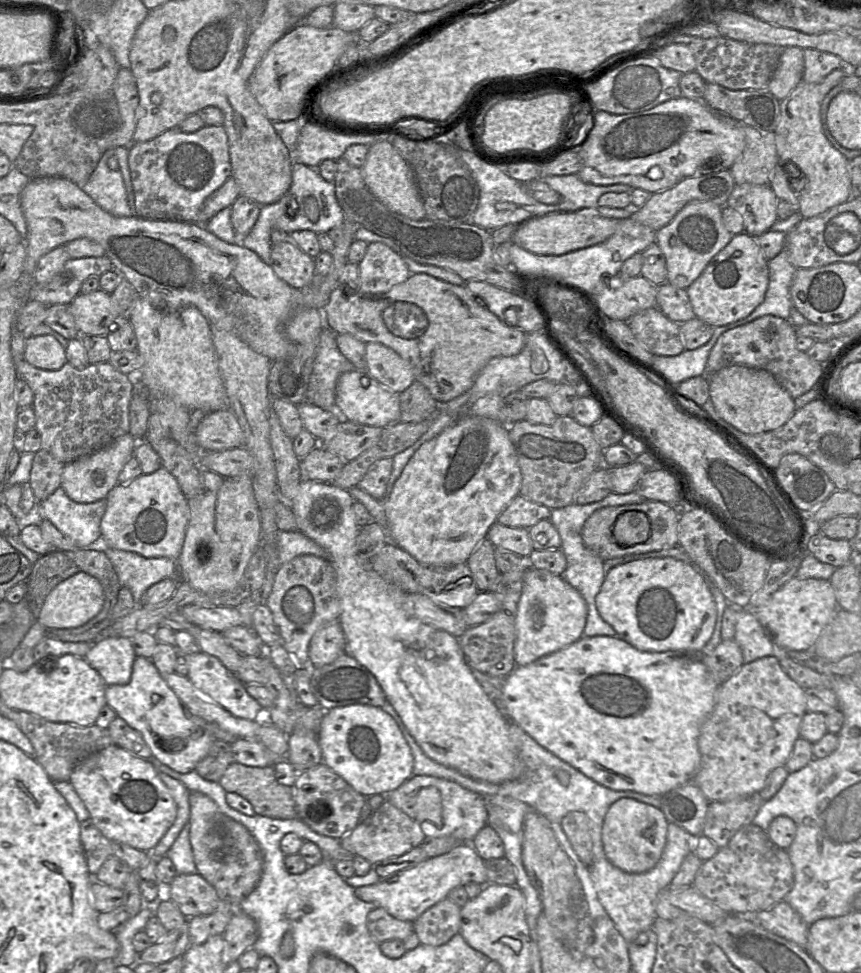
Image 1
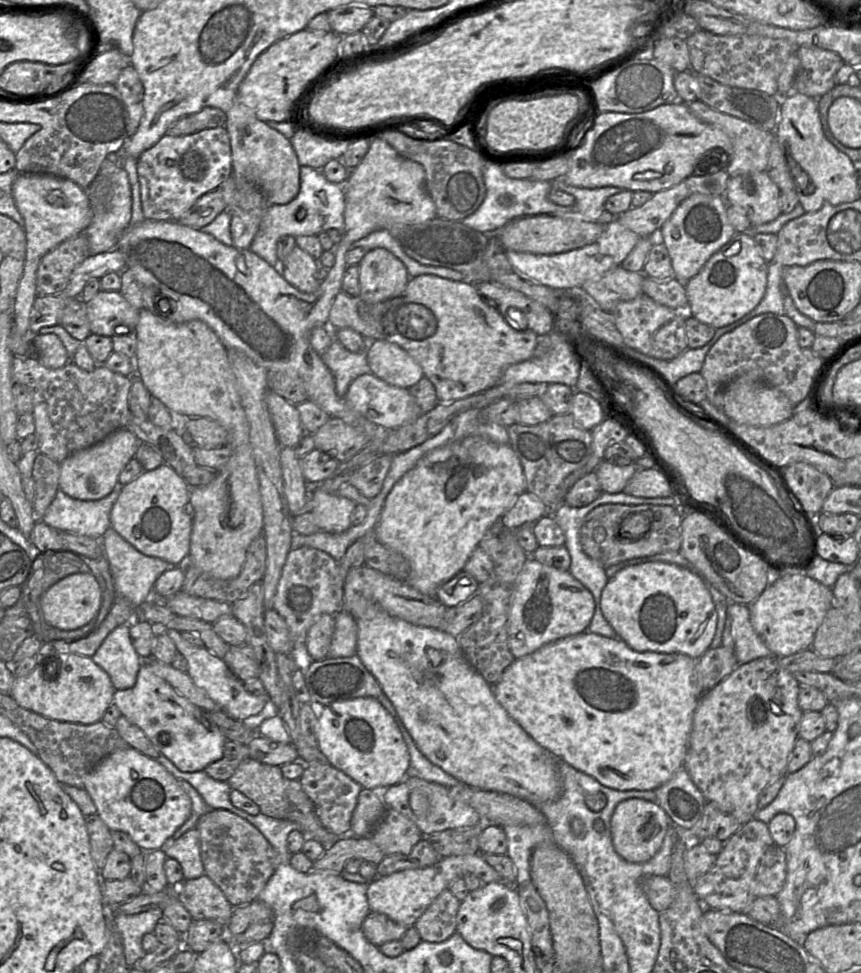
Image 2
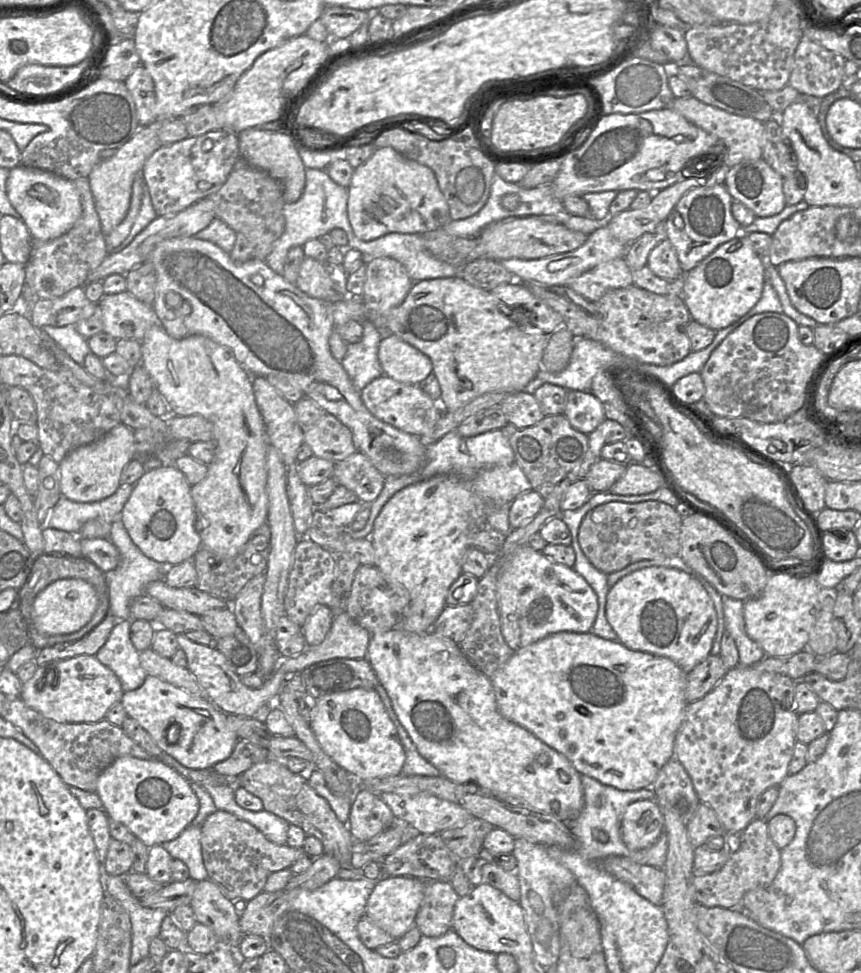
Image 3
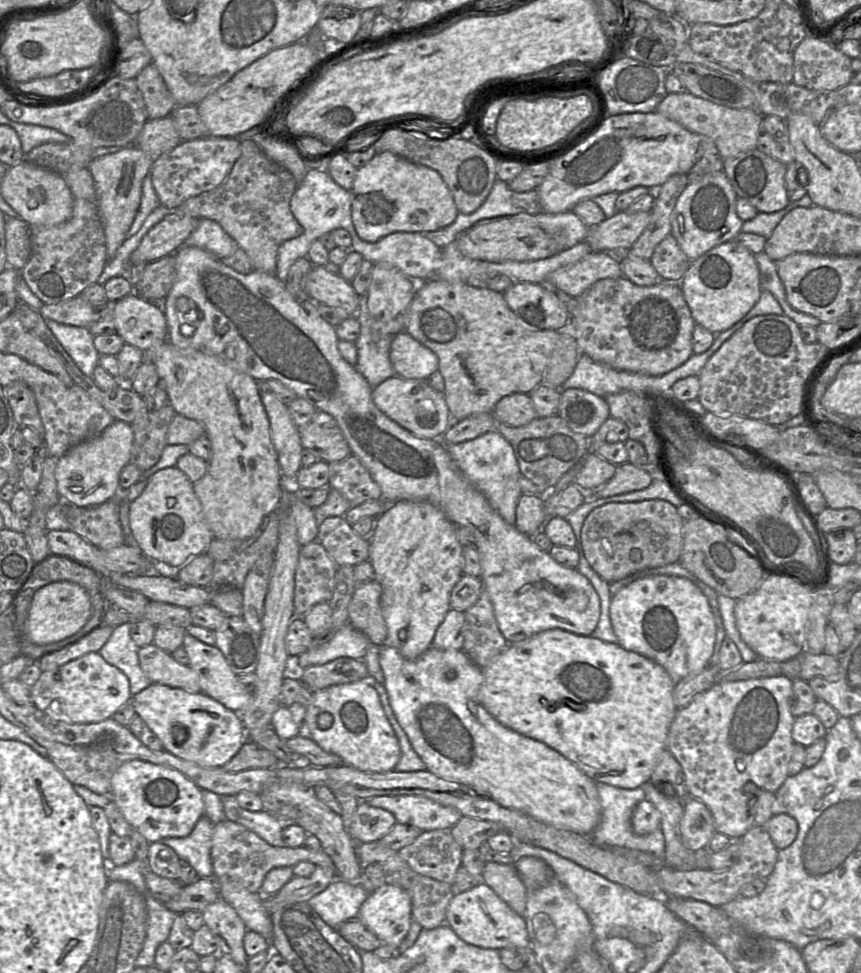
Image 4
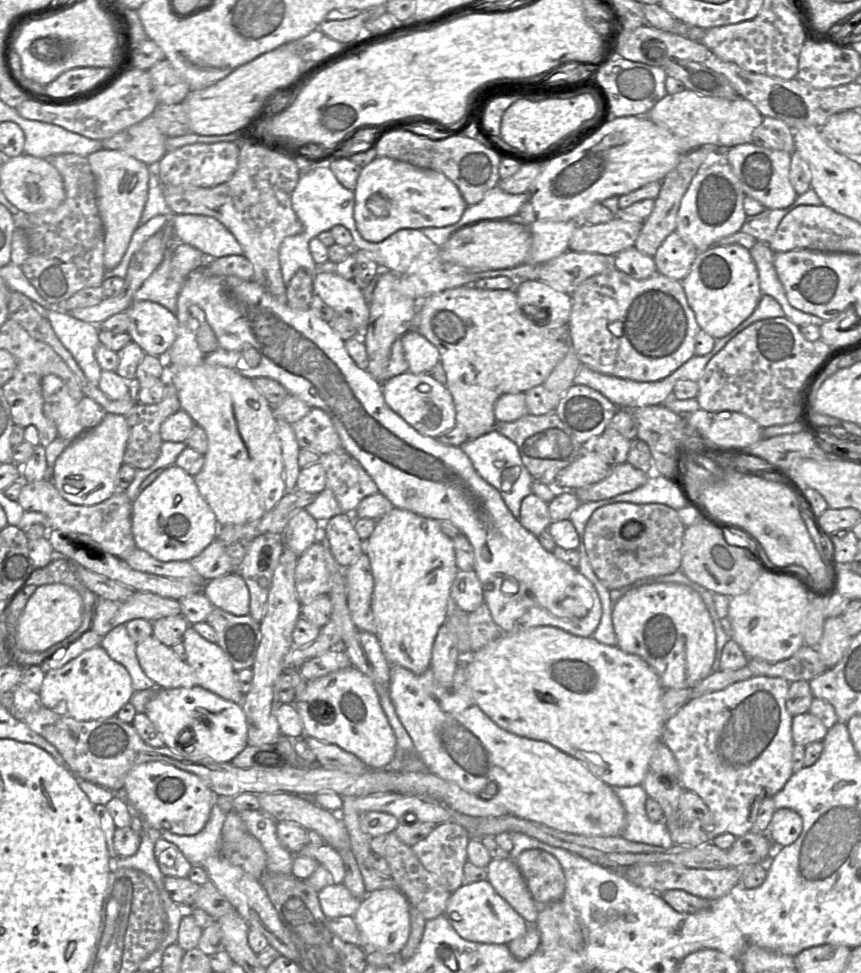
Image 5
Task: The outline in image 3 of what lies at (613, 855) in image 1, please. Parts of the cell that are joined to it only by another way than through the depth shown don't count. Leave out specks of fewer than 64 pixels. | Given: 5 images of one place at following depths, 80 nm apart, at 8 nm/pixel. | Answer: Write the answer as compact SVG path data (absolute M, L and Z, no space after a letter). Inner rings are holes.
M654 799L629 804L623 813L621 837L630 850L654 844L664 831L662 809Z

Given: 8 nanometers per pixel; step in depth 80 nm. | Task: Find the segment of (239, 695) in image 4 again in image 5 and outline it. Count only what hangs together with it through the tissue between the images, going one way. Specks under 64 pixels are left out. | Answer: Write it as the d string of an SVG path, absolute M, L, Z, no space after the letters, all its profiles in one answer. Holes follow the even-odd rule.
M191 626L184 632L182 642L187 652L187 664L194 669L198 686L217 694L223 699L241 703L245 695L239 689L236 671L222 648L216 643L207 641Z

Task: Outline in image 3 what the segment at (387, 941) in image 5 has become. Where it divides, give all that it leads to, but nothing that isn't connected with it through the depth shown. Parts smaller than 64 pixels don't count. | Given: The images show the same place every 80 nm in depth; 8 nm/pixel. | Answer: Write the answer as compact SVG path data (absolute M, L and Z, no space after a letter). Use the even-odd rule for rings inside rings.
M382 876L368 898L365 915L377 926L398 940L413 925L424 896L426 881L411 876Z

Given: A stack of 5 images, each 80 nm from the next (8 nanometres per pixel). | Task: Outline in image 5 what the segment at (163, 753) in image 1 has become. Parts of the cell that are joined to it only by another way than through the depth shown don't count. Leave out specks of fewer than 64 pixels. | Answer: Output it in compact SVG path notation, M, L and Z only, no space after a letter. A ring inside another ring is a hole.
M198 685L192 688L157 688L144 713L161 733L165 746L192 761L231 762L248 745L247 721L242 706ZM185 729L194 733L190 744L182 732Z

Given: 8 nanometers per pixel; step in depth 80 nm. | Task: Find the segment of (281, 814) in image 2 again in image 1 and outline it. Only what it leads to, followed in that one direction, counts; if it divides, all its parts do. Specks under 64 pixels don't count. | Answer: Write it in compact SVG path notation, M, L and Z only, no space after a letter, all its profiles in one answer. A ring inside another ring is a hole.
M234 762L228 766L219 784L226 792L237 793L248 800L258 815L276 819L298 819L292 787L276 780L274 767L248 766Z

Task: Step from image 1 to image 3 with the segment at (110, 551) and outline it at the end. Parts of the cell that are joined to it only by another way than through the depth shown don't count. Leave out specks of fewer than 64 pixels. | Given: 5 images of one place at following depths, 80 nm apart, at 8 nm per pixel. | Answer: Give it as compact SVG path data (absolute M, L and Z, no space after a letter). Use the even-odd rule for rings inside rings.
M121 518L112 523L109 540L118 549L120 559L114 569L105 572L105 581L109 596L109 611L107 614L111 614L117 619L130 620L132 601L137 596L145 594L145 589L150 582L163 579L167 571L174 565L161 564L147 557L132 541Z

